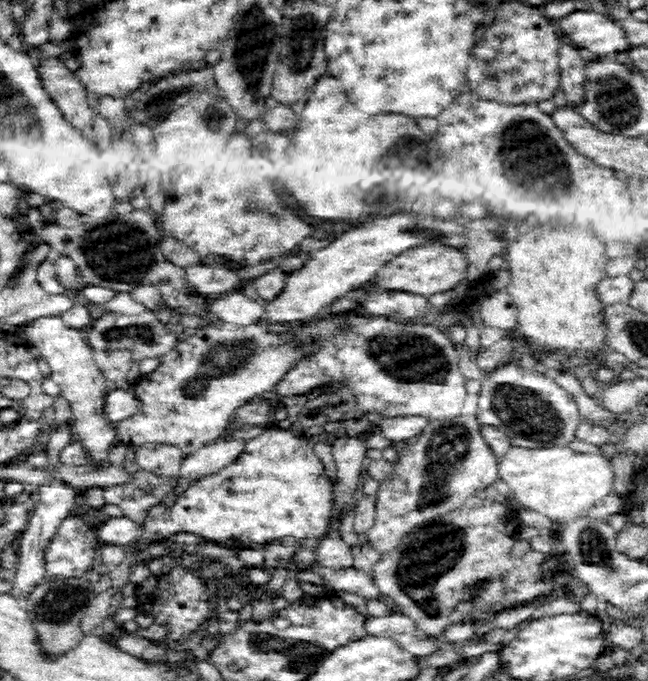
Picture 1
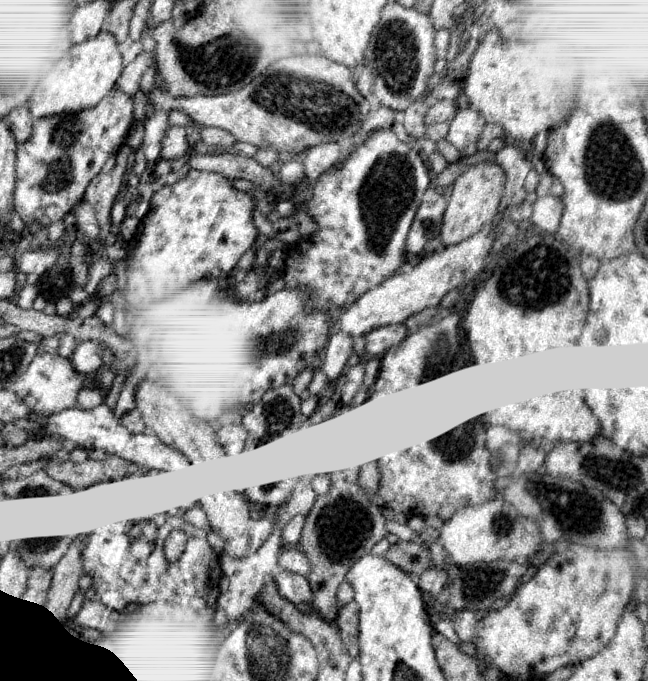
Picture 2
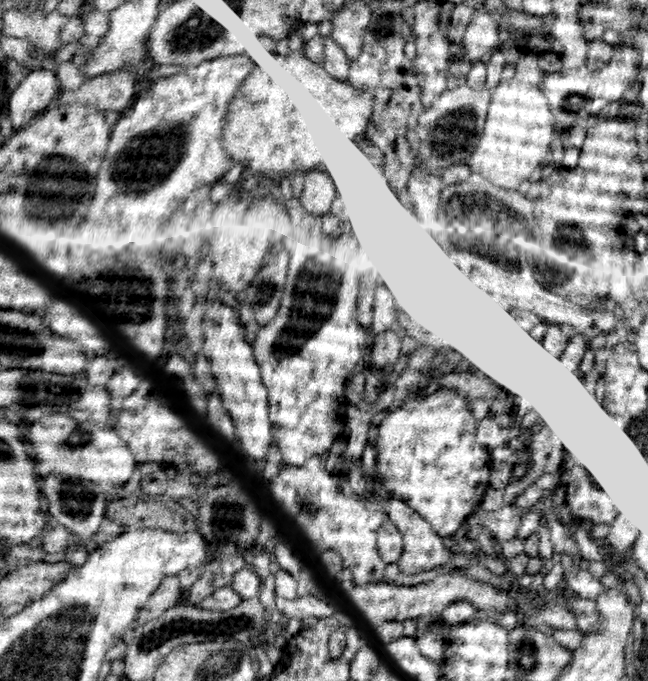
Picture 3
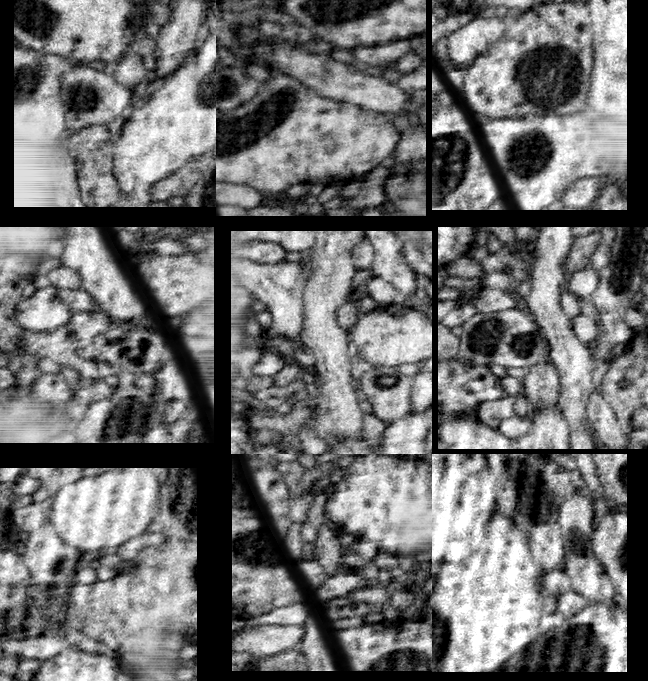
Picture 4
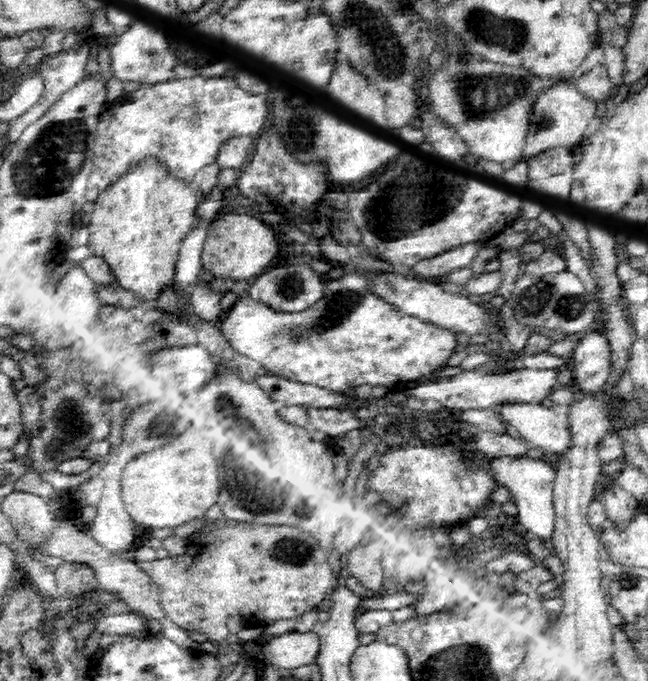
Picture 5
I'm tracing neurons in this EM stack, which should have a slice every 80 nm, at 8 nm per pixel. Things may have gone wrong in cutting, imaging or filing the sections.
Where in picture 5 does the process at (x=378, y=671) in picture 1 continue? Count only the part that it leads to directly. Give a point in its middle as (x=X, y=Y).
(x=380, y=672)

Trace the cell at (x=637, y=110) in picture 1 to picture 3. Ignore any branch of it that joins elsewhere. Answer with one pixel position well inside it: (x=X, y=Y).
(x=123, y=47)

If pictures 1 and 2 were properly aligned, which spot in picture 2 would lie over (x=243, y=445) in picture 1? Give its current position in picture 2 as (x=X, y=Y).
(x=225, y=271)

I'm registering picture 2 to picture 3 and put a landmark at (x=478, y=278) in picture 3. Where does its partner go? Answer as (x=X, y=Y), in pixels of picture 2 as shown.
(x=275, y=137)

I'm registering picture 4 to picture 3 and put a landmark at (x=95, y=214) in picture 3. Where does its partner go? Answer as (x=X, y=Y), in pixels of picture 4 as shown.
(x=573, y=118)

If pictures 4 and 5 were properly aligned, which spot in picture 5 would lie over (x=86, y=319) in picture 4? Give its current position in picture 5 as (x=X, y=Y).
(x=105, y=312)

